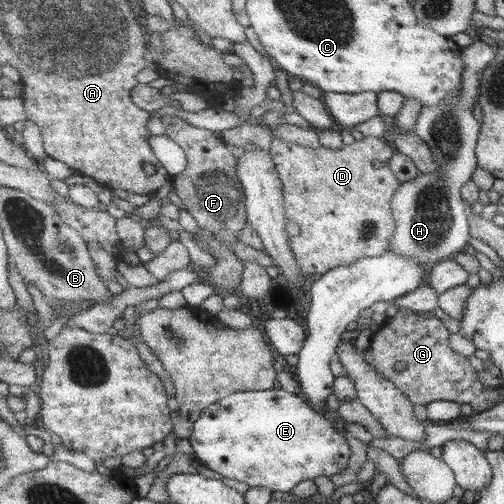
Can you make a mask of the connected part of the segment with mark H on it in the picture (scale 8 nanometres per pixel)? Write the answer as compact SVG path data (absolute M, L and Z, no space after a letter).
M487 39L475 41L473 45L463 47L463 60L466 63L466 69L463 71L462 89L458 96L450 96L446 101L439 102L438 106L427 106L422 109L417 125L415 125L414 134L417 134L431 148L431 153L435 155L435 162L439 166L439 171L435 173L421 173L400 185L392 200L392 208L395 218L395 236L391 238L391 251L399 255L409 255L417 259L419 263L425 265L425 274L429 274L435 264L451 258L469 244L471 240L470 220L468 219L468 206L461 198L461 188L472 180L473 173L477 170L479 164L476 154L482 135L482 125L475 118L475 102L480 98L481 80L479 72L485 71L490 62L495 60L499 53L499 43Z

